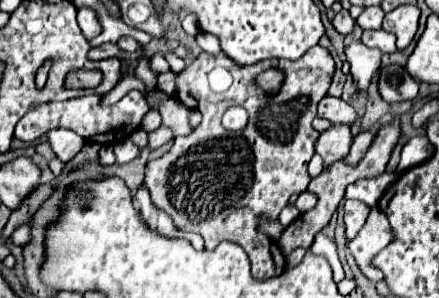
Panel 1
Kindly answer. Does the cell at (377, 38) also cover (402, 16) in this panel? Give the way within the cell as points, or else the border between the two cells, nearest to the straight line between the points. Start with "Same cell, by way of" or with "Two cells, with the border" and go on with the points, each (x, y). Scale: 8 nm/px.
Two cells, with the border (382, 28), (385, 31), (388, 31), (389, 33), (393, 33), (393, 35), (395, 35), (396, 46), (398, 50)

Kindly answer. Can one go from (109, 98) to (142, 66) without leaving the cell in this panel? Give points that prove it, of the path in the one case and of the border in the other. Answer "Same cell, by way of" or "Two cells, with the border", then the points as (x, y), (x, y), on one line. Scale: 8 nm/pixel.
Two cells, with the border (135, 74), (139, 79), (141, 79), (141, 81), (144, 81), (148, 85), (148, 88), (153, 89)

